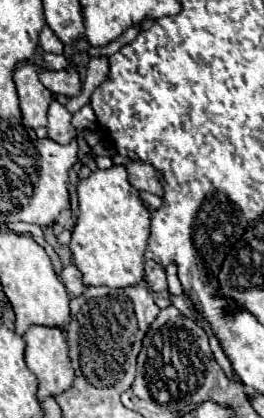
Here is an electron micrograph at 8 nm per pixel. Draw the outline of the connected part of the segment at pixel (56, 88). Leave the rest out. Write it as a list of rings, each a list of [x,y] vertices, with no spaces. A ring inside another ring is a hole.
[[[39,70],[39,80],[45,88],[49,88],[53,94],[63,94],[63,96],[77,96],[81,92],[81,80],[75,70]]]

